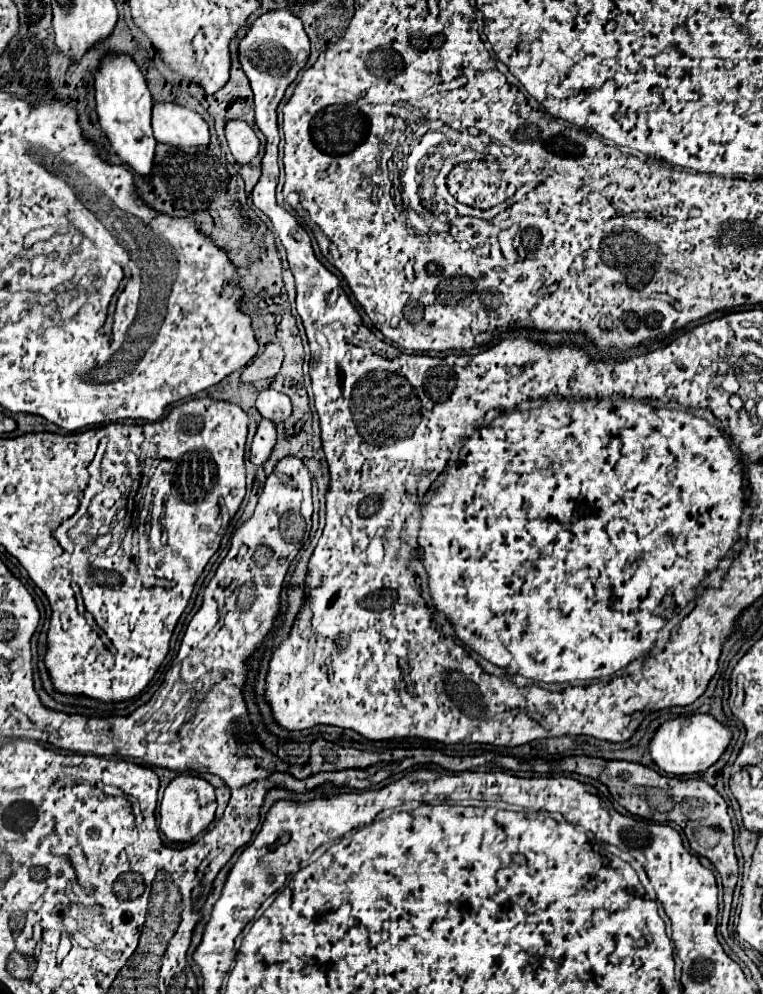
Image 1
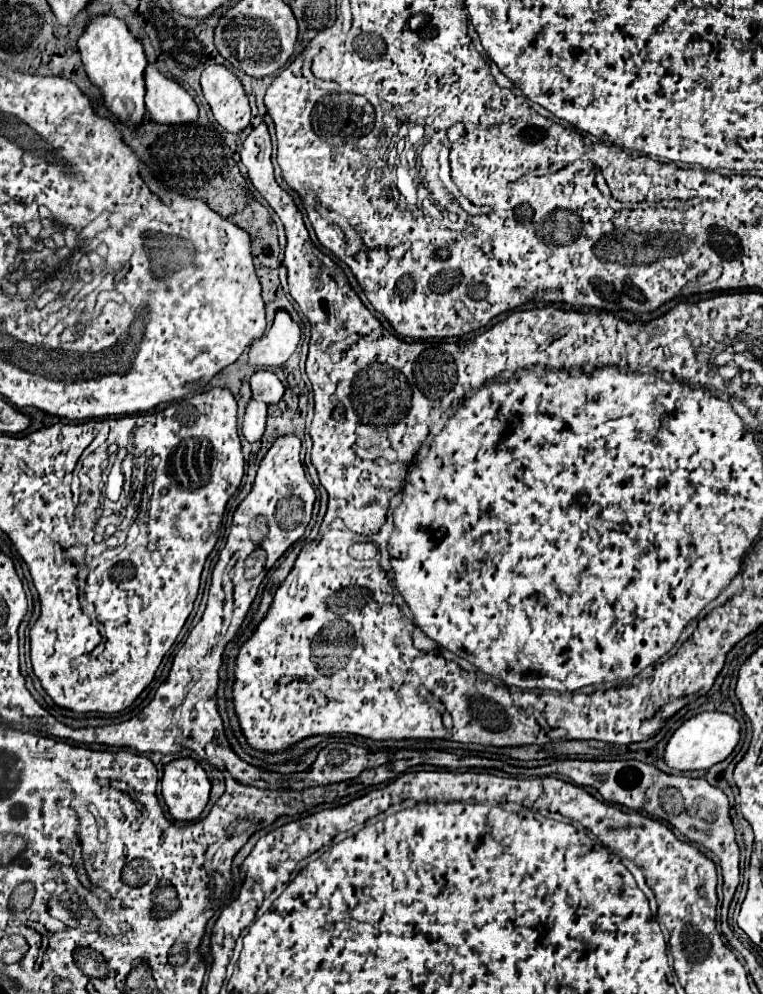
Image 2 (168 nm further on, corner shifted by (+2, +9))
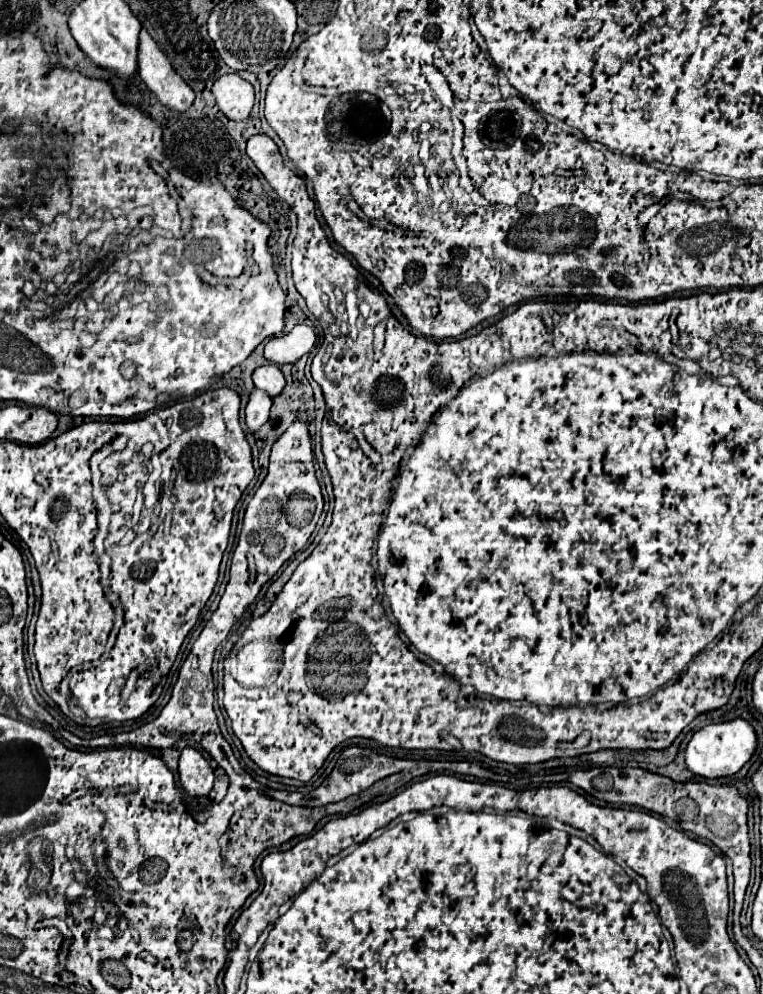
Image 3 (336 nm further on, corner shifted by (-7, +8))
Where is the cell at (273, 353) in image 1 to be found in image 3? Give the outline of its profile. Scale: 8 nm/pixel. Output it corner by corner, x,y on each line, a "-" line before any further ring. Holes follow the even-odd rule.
297,324
289,334
275,336
265,344
265,358
273,364
293,364
315,344
313,328

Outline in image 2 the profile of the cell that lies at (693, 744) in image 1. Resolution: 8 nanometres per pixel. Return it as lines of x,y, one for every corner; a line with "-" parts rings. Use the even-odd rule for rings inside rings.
702,711
686,719
670,737
664,749
664,761
668,767
678,771
696,771
710,769
712,765
724,761
740,739
740,725
734,717
720,711

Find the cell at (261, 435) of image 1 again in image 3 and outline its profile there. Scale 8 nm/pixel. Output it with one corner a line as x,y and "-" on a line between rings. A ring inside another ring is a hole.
253,388
249,396
249,404
245,408
245,424
251,432
259,430
267,420
269,420
269,410
271,410
271,396
267,392

